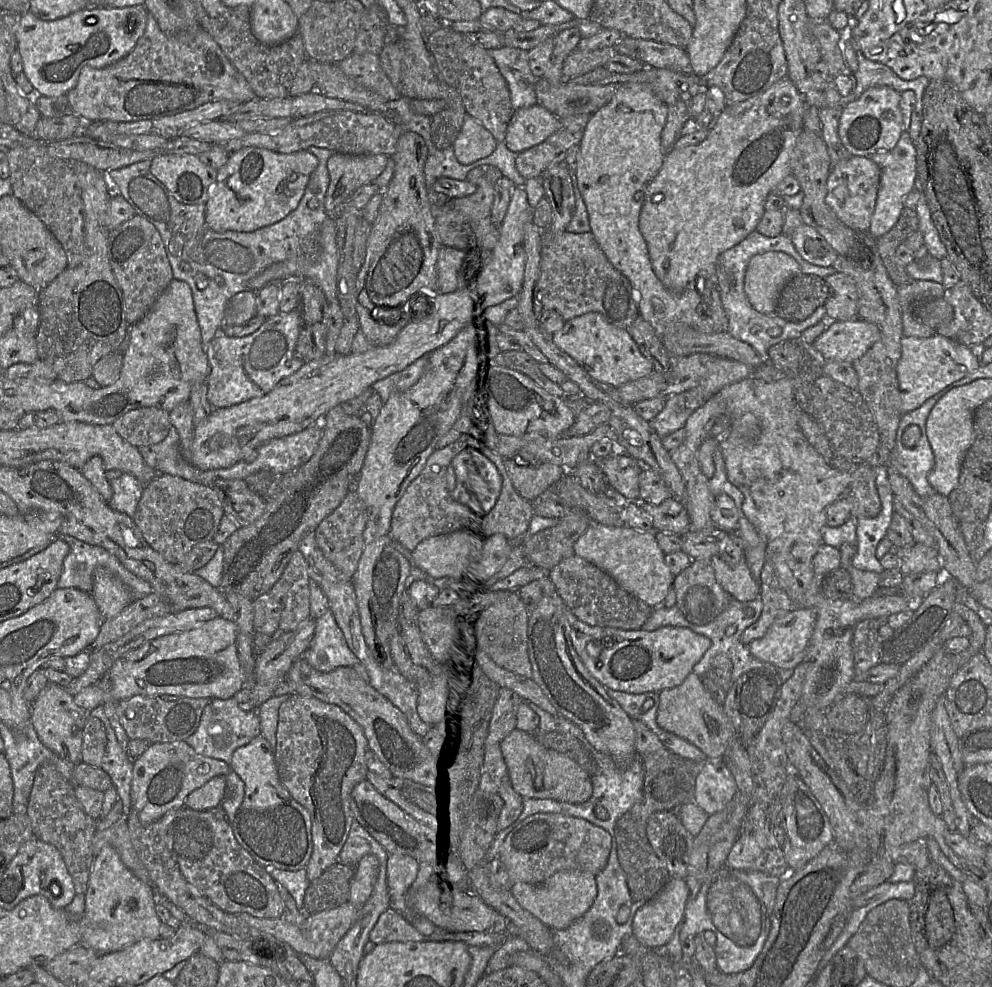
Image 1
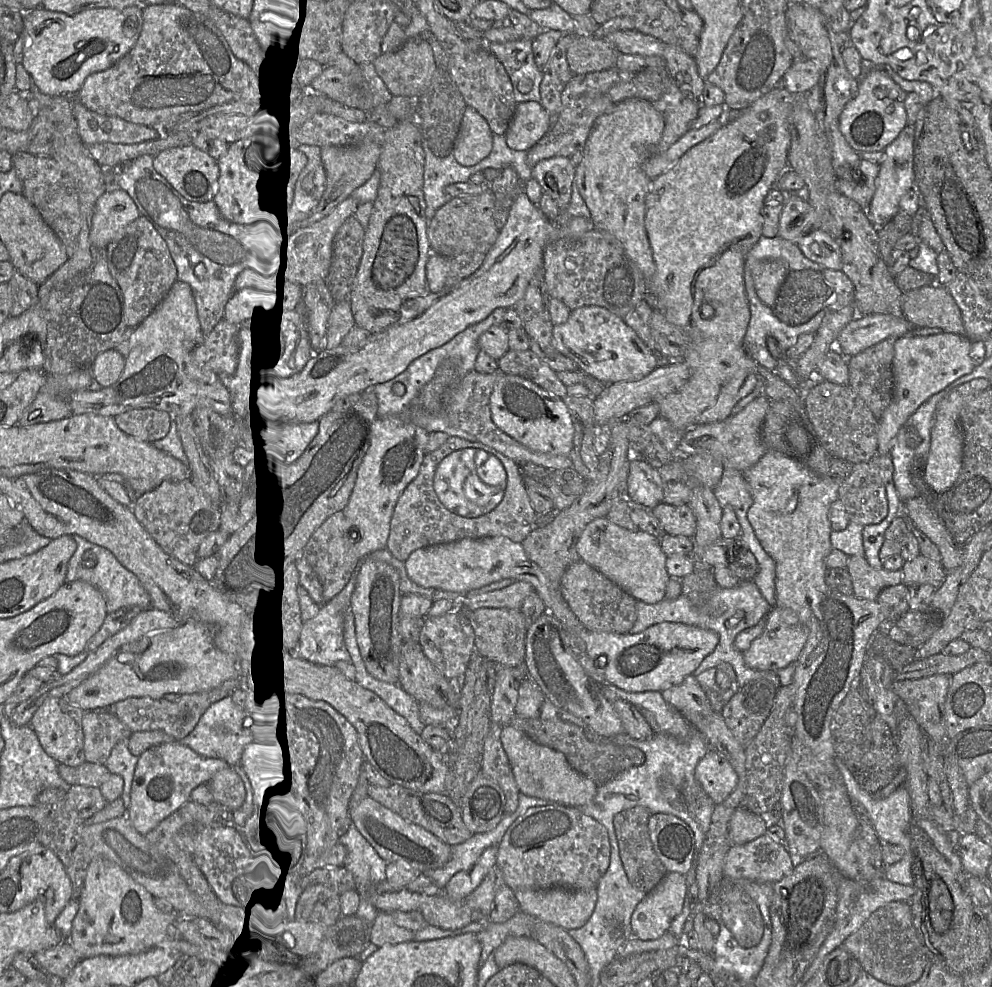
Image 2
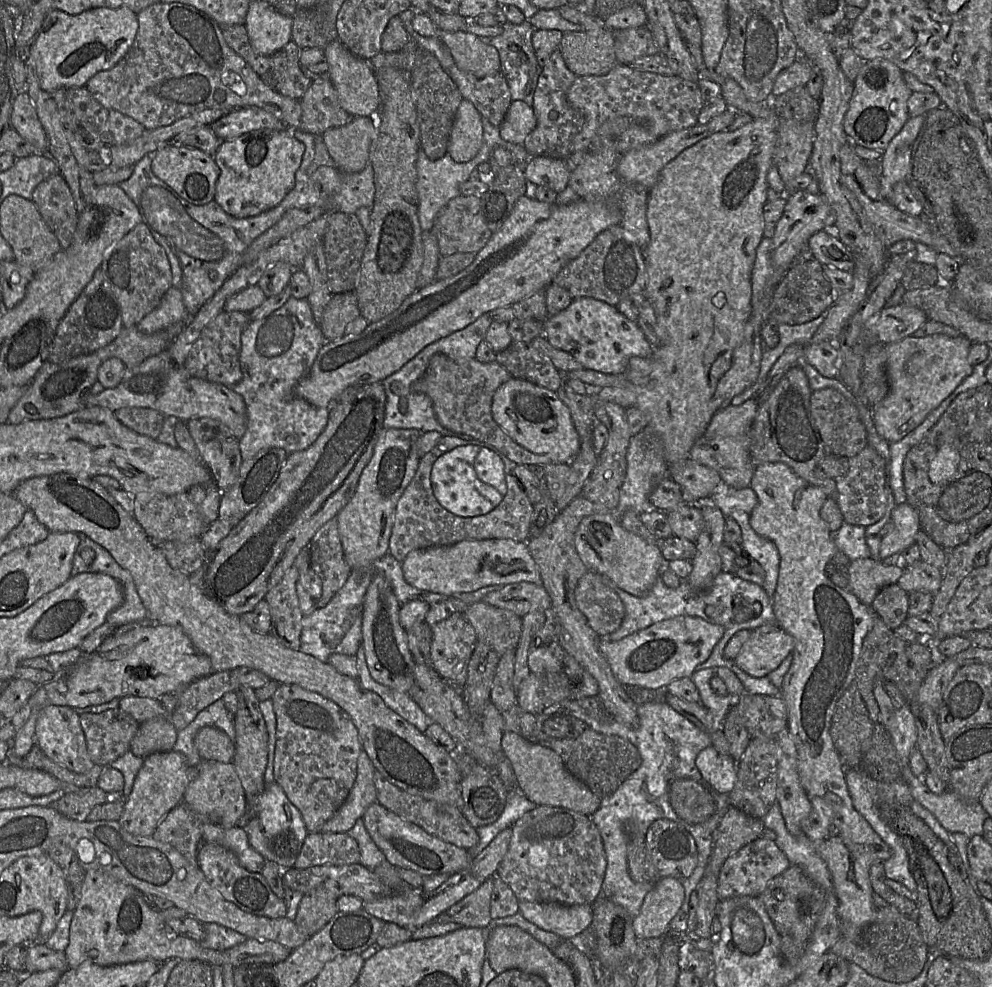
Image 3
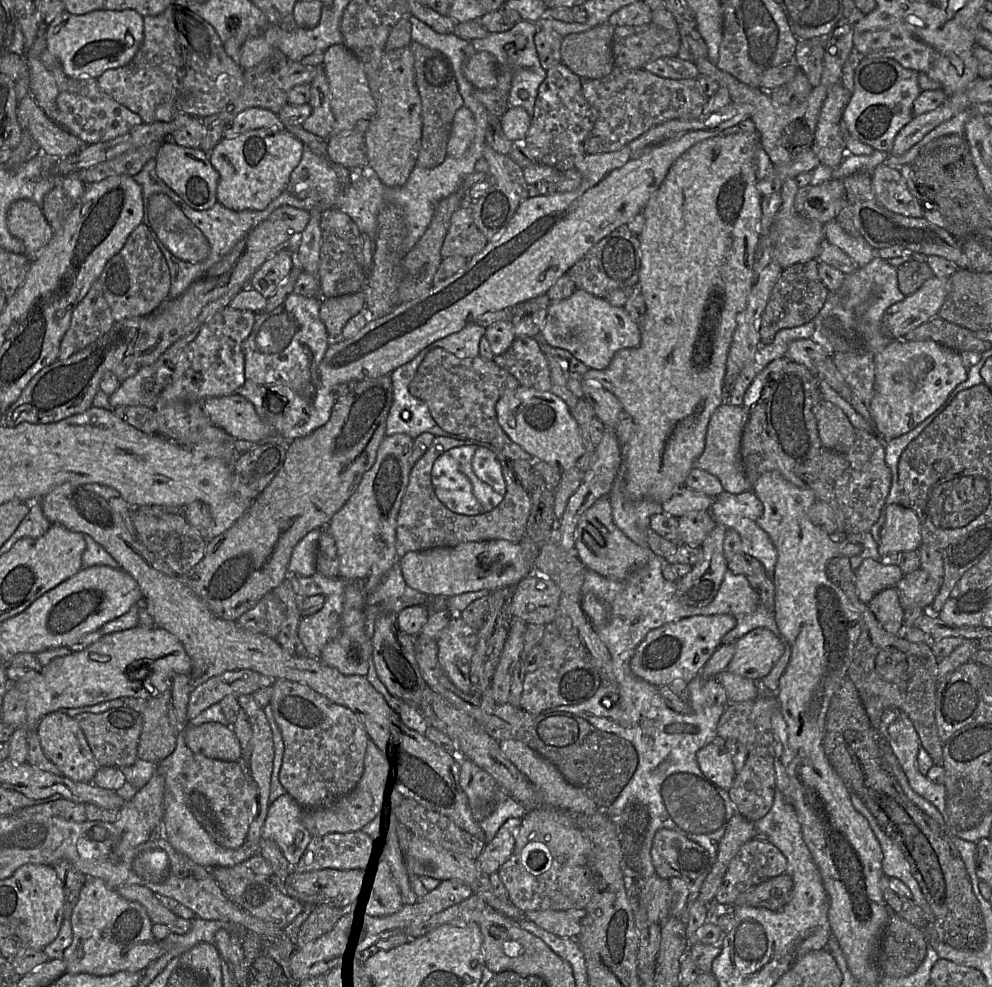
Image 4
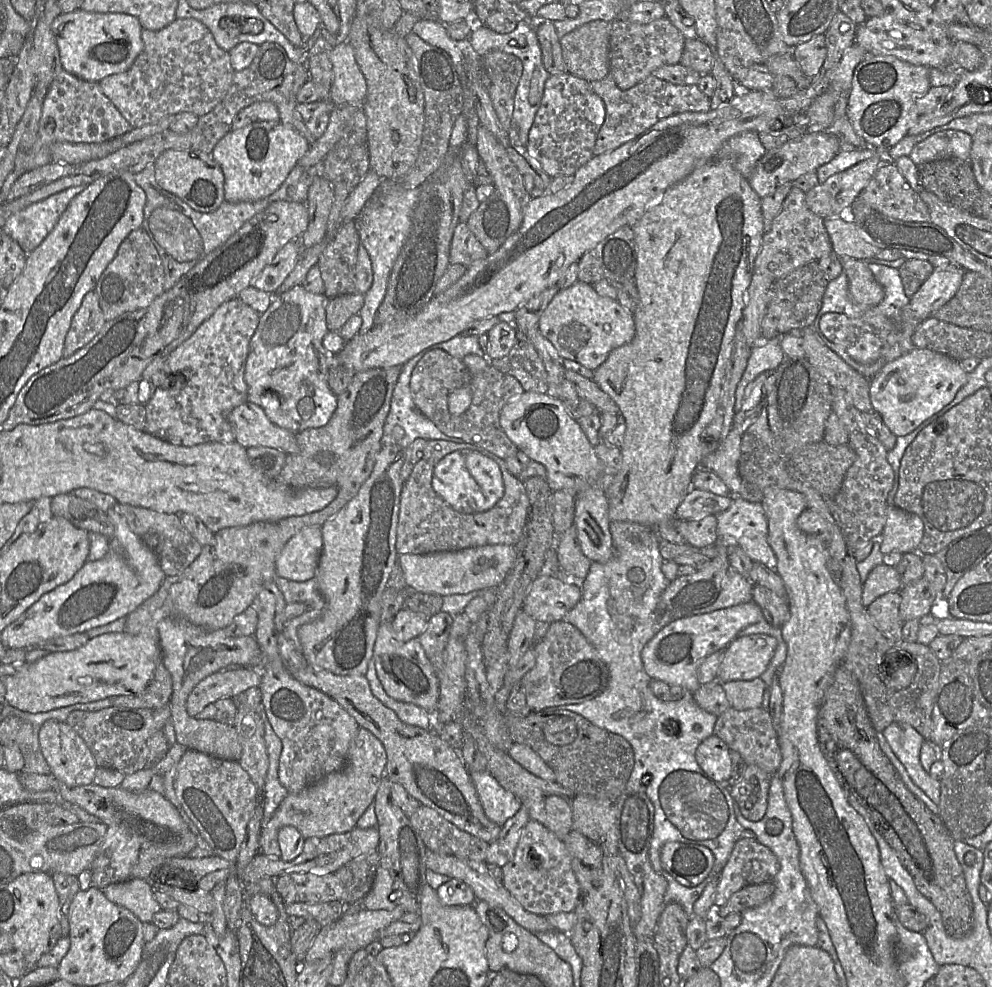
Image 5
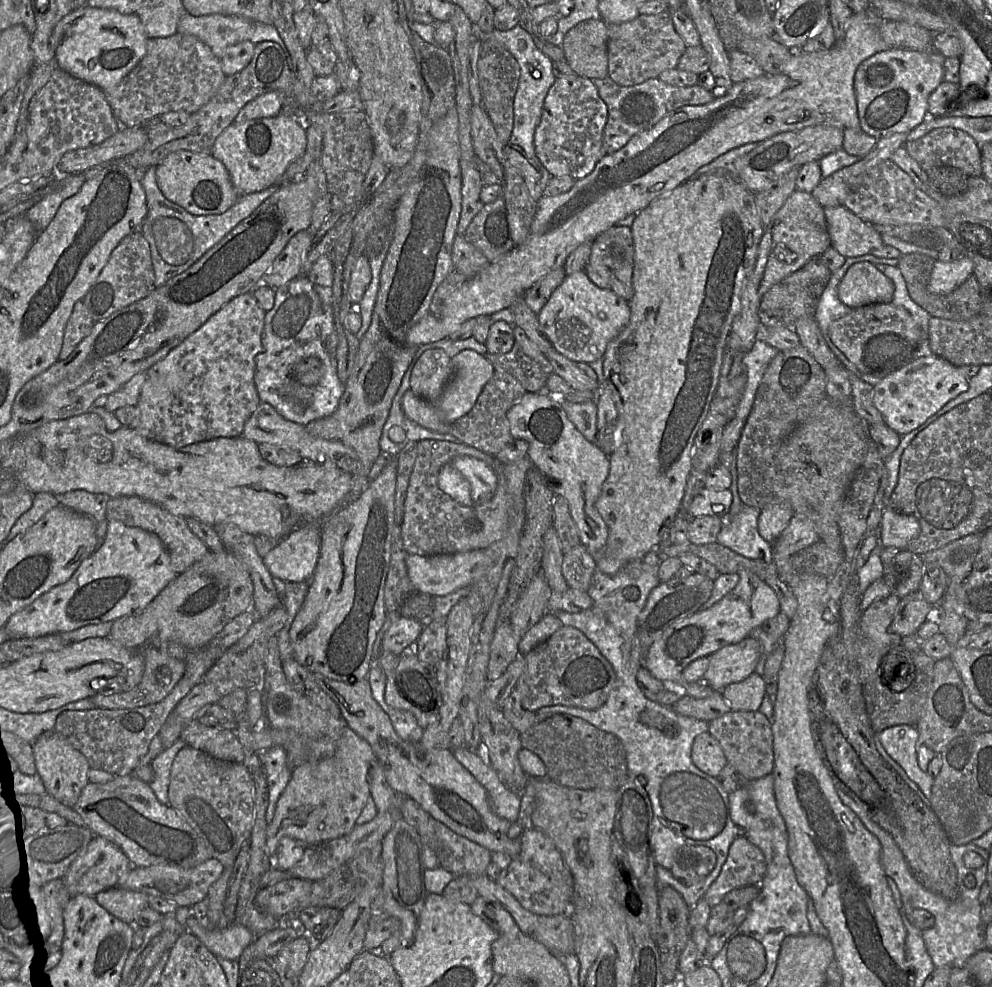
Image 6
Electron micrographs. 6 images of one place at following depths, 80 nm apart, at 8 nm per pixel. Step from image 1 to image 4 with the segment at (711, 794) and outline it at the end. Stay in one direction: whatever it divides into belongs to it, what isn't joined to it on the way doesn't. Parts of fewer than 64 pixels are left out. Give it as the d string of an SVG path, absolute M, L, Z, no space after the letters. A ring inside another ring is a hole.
M717 740L699 749L696 760L708 779L724 790L730 789L737 772L724 741Z

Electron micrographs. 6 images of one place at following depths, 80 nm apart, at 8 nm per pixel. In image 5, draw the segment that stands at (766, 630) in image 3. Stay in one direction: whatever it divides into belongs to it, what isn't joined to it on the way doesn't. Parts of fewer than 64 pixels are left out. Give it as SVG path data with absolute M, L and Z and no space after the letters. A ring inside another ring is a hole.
M767 634L737 636L723 650L717 681L722 684L760 677L767 669L776 647L777 640Z

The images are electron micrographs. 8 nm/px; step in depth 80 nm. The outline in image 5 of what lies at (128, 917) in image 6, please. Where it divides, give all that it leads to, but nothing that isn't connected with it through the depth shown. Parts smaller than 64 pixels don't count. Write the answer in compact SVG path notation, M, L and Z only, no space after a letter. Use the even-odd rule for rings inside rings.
M142 879L112 884L103 892L109 901L130 910L142 923L150 923L154 914L162 910L151 884Z

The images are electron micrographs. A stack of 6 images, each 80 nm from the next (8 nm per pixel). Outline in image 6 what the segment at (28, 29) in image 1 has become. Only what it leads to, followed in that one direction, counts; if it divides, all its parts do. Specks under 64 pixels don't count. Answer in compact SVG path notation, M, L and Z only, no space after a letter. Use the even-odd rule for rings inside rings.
M86 4L57 23L55 59L61 69L106 90L116 86L139 63L146 53L146 40L138 15Z

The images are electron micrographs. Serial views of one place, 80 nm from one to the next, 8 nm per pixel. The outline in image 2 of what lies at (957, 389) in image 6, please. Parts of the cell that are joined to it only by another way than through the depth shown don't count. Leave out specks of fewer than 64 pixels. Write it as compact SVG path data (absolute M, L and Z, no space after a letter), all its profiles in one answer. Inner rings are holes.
M940 333L931 336L906 336L896 339L892 371L893 397L878 420L877 455L888 455L900 429L908 418L931 396L975 368L970 357L972 341L965 336Z

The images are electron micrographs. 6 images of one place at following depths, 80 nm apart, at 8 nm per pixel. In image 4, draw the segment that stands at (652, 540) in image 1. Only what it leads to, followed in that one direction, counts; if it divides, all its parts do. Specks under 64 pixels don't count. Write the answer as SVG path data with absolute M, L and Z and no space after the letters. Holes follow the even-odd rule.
M608 497L598 499L580 517L575 530L576 554L588 570L615 580L621 580L648 560L648 551L630 540L613 522Z

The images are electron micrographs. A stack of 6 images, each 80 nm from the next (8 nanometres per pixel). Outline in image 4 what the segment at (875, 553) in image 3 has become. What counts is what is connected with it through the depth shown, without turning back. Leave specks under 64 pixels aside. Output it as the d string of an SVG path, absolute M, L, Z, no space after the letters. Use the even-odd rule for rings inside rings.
M885 502L881 515L877 522L872 526L871 530L866 533L846 533L843 536L838 536L850 543L860 544L862 551L860 554L850 557L851 568L856 571L864 559L871 558L880 561L881 557L878 553L879 543L882 535L881 531L884 527L886 519L886 509L890 504Z

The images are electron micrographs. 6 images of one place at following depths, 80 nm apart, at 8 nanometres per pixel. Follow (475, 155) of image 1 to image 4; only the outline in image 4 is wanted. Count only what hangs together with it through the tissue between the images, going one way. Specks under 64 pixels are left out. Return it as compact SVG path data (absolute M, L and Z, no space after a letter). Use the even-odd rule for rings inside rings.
M464 105L456 112L447 145L447 155L453 158L462 156L475 137L475 119Z

